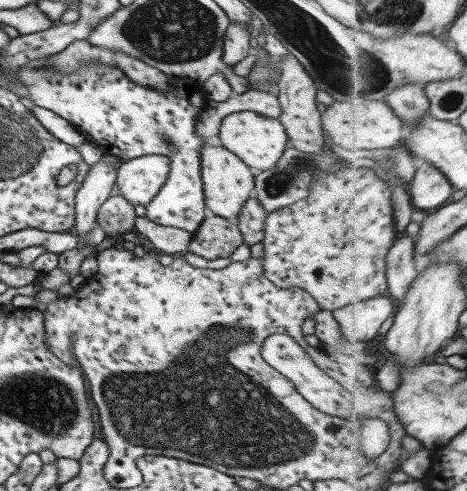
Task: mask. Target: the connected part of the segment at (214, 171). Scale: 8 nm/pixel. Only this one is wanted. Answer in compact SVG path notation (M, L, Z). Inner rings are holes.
M205 143L200 149L200 158L205 205L219 217L237 217L244 203L253 196L255 172L225 146Z

